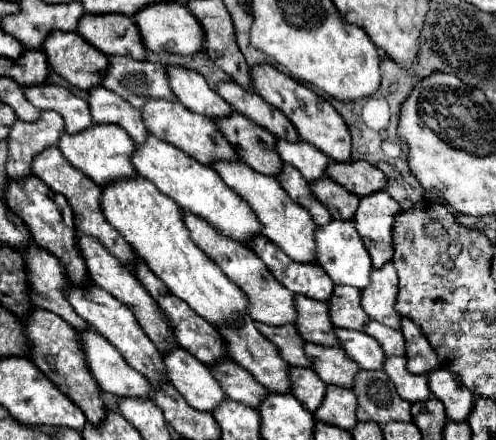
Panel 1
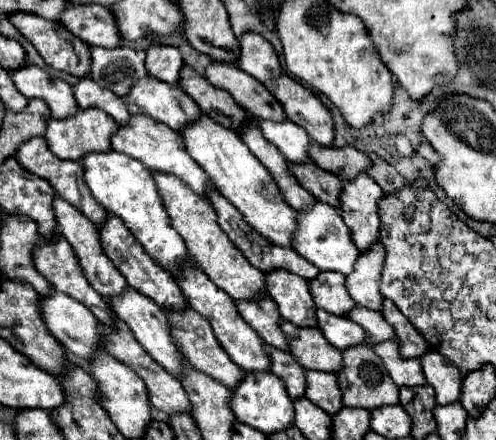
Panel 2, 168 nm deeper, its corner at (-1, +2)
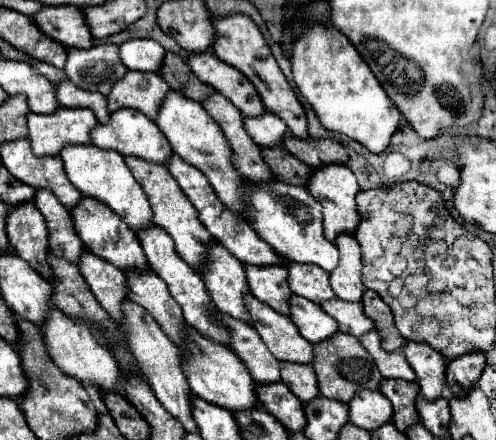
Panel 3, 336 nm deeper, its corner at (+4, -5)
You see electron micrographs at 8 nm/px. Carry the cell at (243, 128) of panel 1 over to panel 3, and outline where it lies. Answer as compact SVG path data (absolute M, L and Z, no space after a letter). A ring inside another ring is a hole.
M166 52L166 66L162 66L160 74L170 84L170 88L174 88L176 92L188 96L198 104L206 102L214 94L214 88L202 84L194 76L194 72L190 72L190 66L176 52Z

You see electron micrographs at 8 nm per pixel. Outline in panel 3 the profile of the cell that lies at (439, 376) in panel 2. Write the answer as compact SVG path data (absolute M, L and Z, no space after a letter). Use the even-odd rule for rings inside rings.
M406 342L404 356L418 376L420 394L426 400L438 400L446 388L446 360L428 344Z

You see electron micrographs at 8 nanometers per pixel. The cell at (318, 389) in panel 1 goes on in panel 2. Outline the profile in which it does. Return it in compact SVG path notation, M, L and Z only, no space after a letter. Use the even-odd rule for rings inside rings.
M267 345L267 353L271 357L271 373L275 373L291 399L303 397L305 395L305 369L293 359L291 353L283 349L271 349Z

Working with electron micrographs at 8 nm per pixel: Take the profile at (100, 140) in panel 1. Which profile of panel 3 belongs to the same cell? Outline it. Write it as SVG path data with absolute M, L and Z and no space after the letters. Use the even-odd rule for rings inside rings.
M60 108L50 116L28 112L26 118L36 156L58 156L68 144L90 144L90 132L98 126L94 112L86 108Z

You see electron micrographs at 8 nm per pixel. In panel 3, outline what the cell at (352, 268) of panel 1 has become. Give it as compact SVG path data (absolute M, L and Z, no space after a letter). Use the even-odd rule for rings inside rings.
M274 182L270 186L254 186L248 194L248 216L254 218L254 230L262 240L266 240L274 252L290 258L300 264L316 264L326 272L332 272L338 266L340 254L338 248L324 238L322 228L322 206L320 202L306 190L282 182Z

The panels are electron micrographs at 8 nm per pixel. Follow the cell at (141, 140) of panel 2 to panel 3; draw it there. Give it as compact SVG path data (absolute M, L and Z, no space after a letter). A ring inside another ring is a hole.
M122 108L120 112L112 112L108 124L100 124L98 128L94 128L92 144L102 150L116 150L122 156L134 156L134 158L142 158L146 162L154 162L162 166L166 166L166 160L172 158L172 146L166 140L166 136L160 132L156 122L146 120L142 112L134 112L128 108Z

